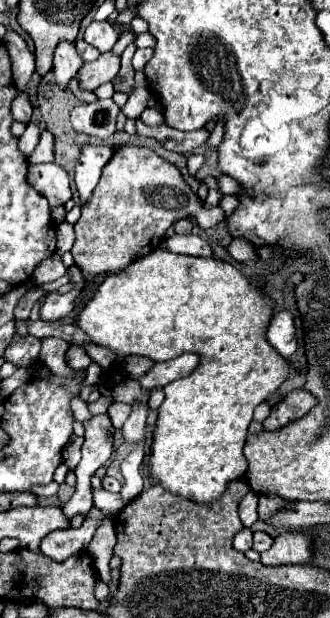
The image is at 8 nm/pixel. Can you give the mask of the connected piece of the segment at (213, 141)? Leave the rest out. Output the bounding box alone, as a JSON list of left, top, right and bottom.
[207,120,225,149]

